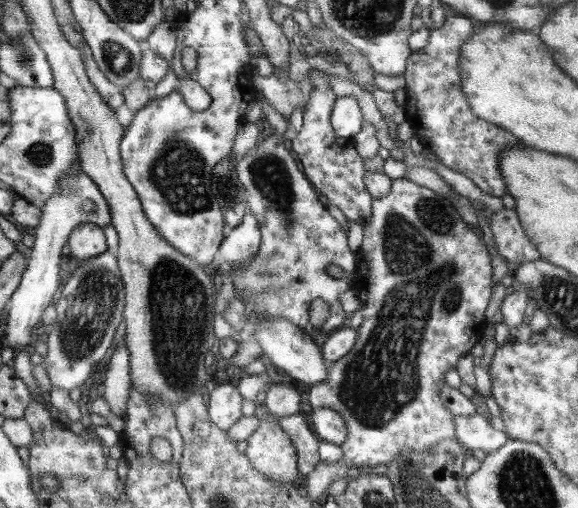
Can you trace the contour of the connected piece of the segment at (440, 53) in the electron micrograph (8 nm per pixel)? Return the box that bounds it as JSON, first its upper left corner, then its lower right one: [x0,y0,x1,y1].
[403,17,523,198]

